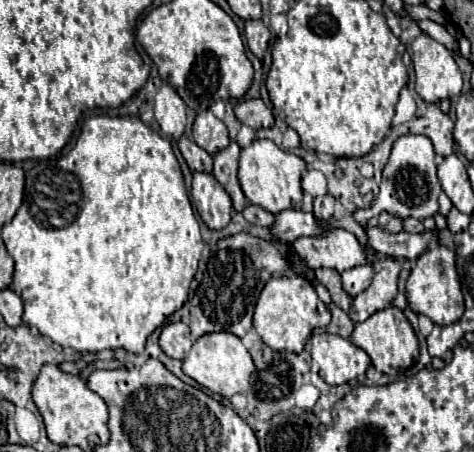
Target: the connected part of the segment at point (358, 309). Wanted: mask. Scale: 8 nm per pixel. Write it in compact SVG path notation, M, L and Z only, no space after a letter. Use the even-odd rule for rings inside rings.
M378 257L372 263L374 279L366 291L354 297L352 309L348 311L350 319L354 323L366 321L372 313L386 309L392 305L396 291L398 291L398 275L400 275L400 263L392 257Z

